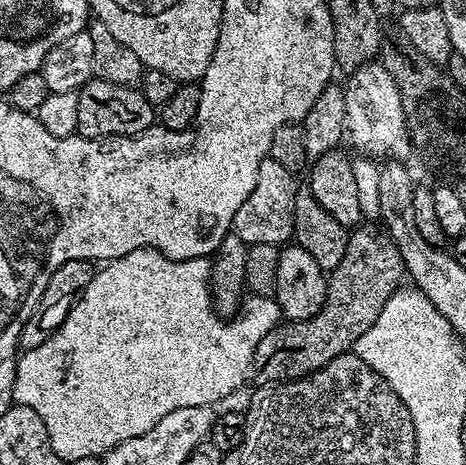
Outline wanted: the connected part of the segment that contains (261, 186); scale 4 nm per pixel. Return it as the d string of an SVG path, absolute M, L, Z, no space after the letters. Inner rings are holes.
M264 158L262 164L258 164L258 178L254 180L254 190L238 208L238 212L232 221L232 230L235 237L248 246L254 244L270 244L271 246L280 246L287 243L293 237L294 231L294 200L298 183L297 175L291 170L282 168L278 160L273 158Z

